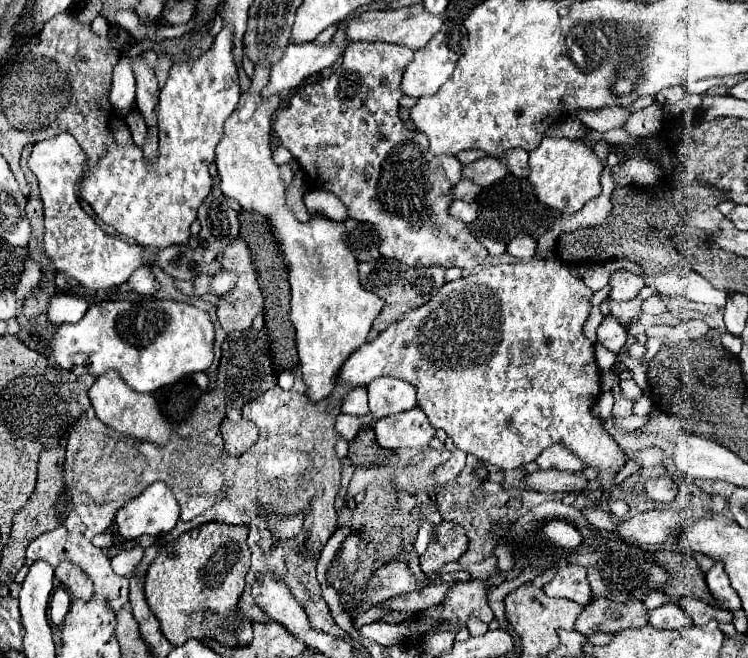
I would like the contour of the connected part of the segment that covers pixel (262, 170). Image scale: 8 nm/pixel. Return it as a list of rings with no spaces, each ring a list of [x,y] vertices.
[[[257,65],[249,91],[241,95],[237,109],[225,121],[225,133],[217,145],[215,163],[223,195],[239,201],[245,211],[249,209],[267,217],[289,261],[289,317],[297,331],[297,353],[307,395],[311,401],[319,401],[333,391],[343,361],[365,343],[385,301],[359,283],[357,259],[345,241],[343,223],[331,221],[321,213],[313,213],[307,223],[301,223],[287,205],[285,183],[279,167],[271,159],[271,121],[279,109],[279,95],[261,99],[261,89],[267,79],[269,67]]]

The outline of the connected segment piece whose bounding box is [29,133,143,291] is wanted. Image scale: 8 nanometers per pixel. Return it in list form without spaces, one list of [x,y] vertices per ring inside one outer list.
[[[59,133],[51,139],[35,143],[29,167],[39,179],[43,211],[45,211],[45,235],[43,249],[51,259],[55,271],[61,271],[77,279],[87,289],[111,289],[129,279],[129,275],[141,267],[143,249],[139,245],[129,245],[121,239],[109,237],[95,221],[89,217],[79,203],[79,183],[87,171],[87,155],[79,147],[77,139],[69,133]]]

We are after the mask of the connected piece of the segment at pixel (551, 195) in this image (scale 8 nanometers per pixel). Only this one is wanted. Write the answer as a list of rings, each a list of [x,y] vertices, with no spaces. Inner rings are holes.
[[[545,137],[539,147],[529,153],[529,183],[533,187],[533,195],[547,207],[559,209],[561,213],[579,211],[589,199],[601,193],[599,177],[603,165],[593,153],[591,147],[583,145],[575,139],[557,139]]]

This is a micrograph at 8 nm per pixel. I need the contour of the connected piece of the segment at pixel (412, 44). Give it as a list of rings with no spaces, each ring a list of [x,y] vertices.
[[[421,3],[403,7],[403,9],[387,9],[387,11],[367,11],[359,15],[351,15],[345,19],[345,35],[349,41],[385,41],[407,45],[409,49],[421,49],[429,39],[441,29],[445,23],[445,15],[429,15]]]

